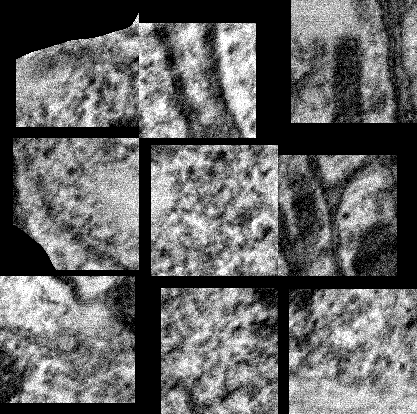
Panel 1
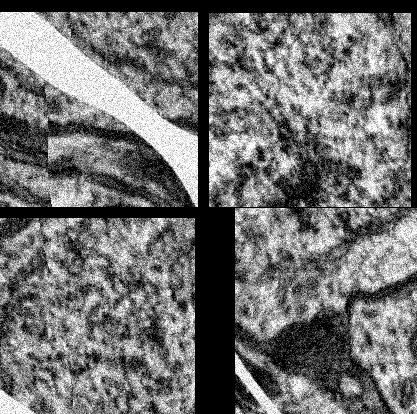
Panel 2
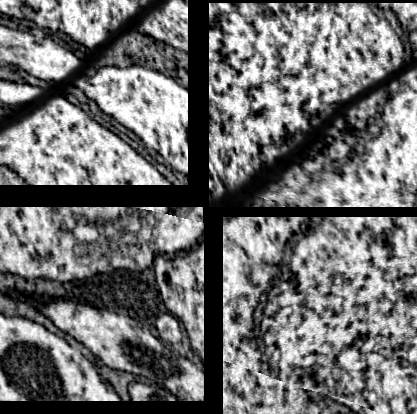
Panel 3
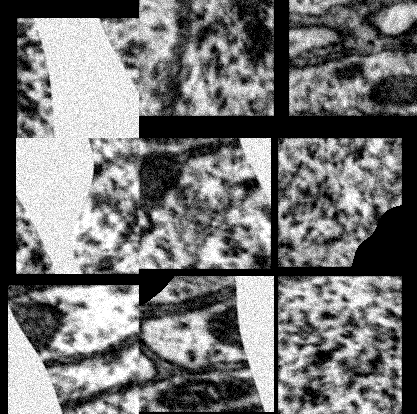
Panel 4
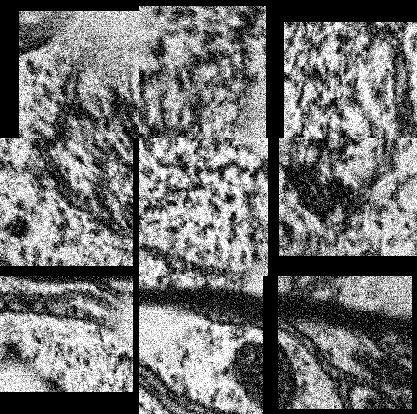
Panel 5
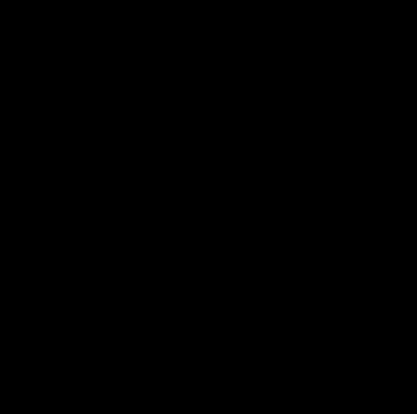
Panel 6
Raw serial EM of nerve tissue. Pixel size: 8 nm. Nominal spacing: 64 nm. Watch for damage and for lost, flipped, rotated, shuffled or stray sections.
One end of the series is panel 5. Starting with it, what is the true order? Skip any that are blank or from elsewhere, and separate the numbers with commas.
5, 3, 1, 4, 2

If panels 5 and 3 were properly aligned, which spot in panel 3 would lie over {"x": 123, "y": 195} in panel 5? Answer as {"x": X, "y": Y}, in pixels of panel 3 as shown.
{"x": 341, "y": 365}

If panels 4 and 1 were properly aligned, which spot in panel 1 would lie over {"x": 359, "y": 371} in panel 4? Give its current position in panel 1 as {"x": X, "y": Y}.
{"x": 199, "y": 182}

